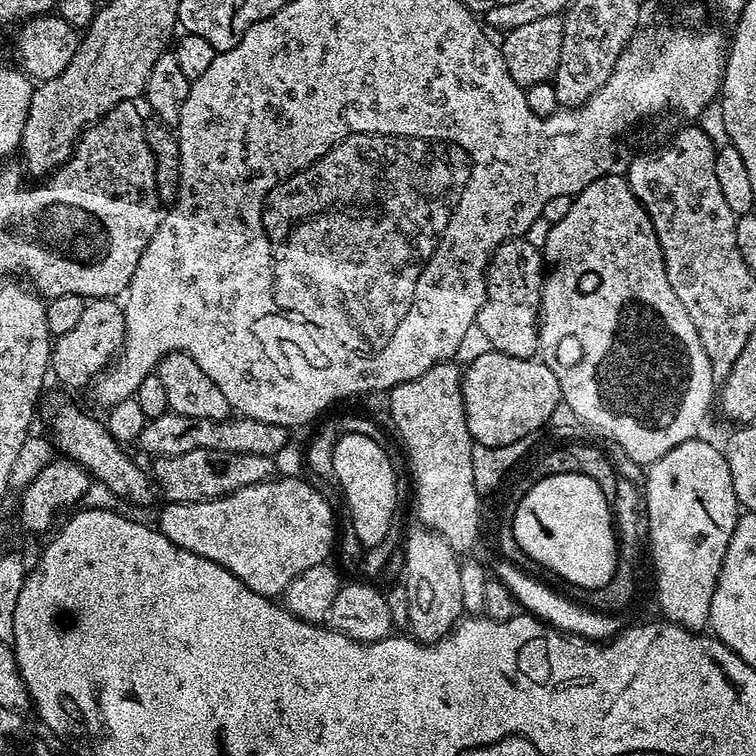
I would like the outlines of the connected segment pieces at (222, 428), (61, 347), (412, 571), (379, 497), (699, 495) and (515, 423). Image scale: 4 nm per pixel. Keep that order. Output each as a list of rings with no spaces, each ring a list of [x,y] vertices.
[[[167,410],[160,417],[149,419],[140,435],[138,448],[149,452],[149,457],[152,458],[190,454],[190,450],[222,450],[238,454],[262,454],[276,458],[287,446],[288,436],[290,436],[289,429],[274,426],[270,422],[251,420],[249,416],[211,420],[210,418],[190,418],[186,414]]]
[[[115,299],[88,300],[82,310],[82,318],[70,330],[70,334],[55,337],[52,345],[50,372],[68,388],[84,388],[95,381],[120,355],[124,347],[126,318],[123,307]]]
[[[416,526],[416,529],[407,533],[403,541],[402,569],[404,577],[402,583],[406,590],[406,598],[410,602],[410,618],[407,623],[412,627],[411,635],[422,644],[435,644],[441,640],[447,632],[451,632],[460,623],[465,615],[462,606],[462,574],[460,573],[461,561],[458,559],[456,549],[451,548],[438,533],[431,532],[423,526]]]
[[[354,434],[348,440],[337,438],[334,446],[336,467],[334,467],[335,483],[340,483],[344,491],[344,500],[348,503],[348,512],[352,515],[352,531],[360,544],[365,548],[378,546],[392,530],[391,522],[397,519],[396,499],[400,496],[400,488],[396,485],[396,468],[389,457],[389,449],[376,448],[373,440],[364,440],[364,436]]]
[[[705,438],[687,440],[674,450],[662,454],[653,464],[647,465],[646,472],[648,477],[644,480],[644,504],[648,507],[648,518],[646,514],[646,544],[650,549],[652,547],[652,568],[656,571],[656,600],[660,603],[660,612],[665,621],[670,624],[677,624],[689,630],[704,630],[709,627],[708,619],[710,618],[710,602],[714,598],[714,590],[718,582],[718,574],[722,570],[722,562],[726,558],[726,546],[730,544],[730,538],[734,534],[734,526],[739,522],[742,515],[742,509],[738,498],[734,494],[734,482],[730,482],[730,466],[726,462],[723,451],[716,448],[710,441]]]
[[[483,350],[463,369],[460,385],[462,386],[462,402],[466,410],[466,426],[470,430],[473,441],[482,446],[502,447],[518,442],[519,439],[534,437],[540,427],[547,425],[554,410],[562,402],[560,383],[554,378],[554,370],[550,370],[543,359],[523,360],[510,354],[502,354],[491,350]]]

